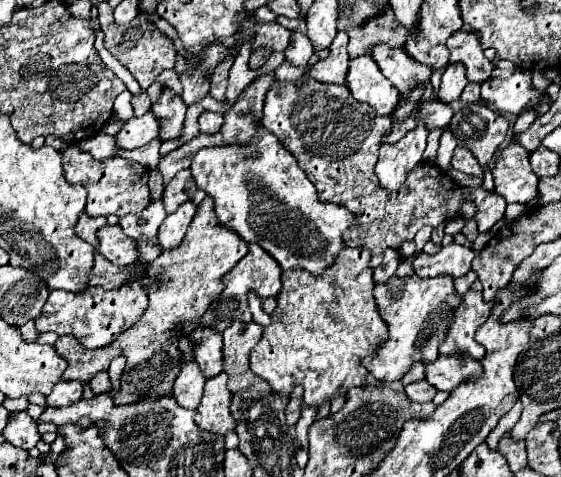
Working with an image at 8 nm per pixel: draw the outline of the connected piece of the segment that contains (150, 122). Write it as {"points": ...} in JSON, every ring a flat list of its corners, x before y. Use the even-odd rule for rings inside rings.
{"points":[[151,111,143,117,129,119,125,127,117,133,117,145,121,149,137,149,153,139,159,139,159,121]]}

